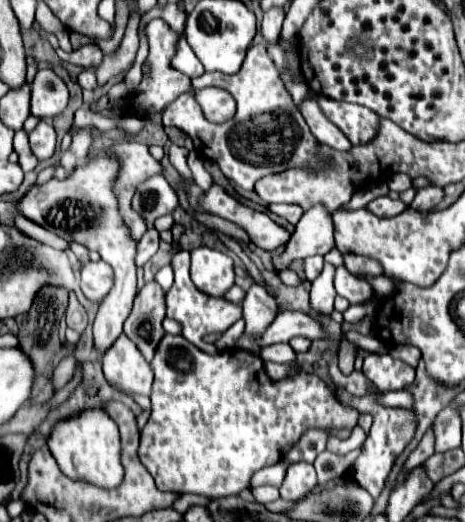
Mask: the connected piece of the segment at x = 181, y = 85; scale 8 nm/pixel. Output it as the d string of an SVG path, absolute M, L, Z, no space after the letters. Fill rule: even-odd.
M157 18L148 22L144 26L144 34L146 34L146 40L148 40L148 58L146 58L146 64L148 64L148 74L142 78L142 82L134 88L132 96L128 98L126 96L126 102L130 104L130 108L134 110L144 110L146 116L154 116L154 114L160 114L172 100L176 100L182 92L186 92L186 88L190 86L190 78L178 70L172 68L170 60L174 56L174 48L176 48L176 40L180 38L180 34L172 32L170 26L164 22L164 20Z

